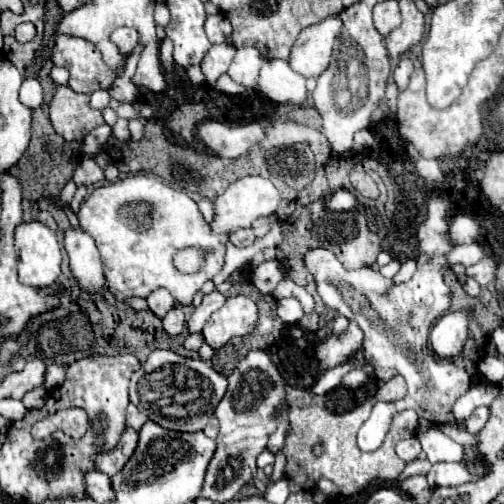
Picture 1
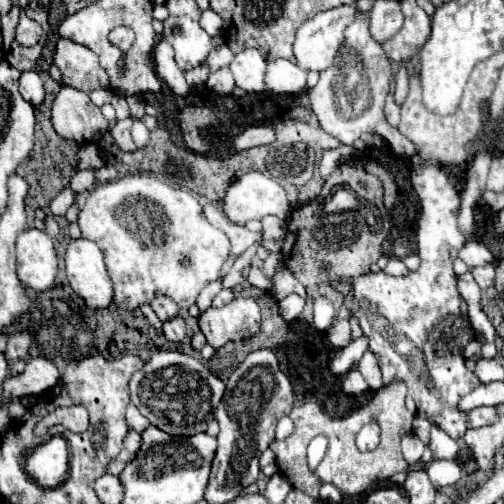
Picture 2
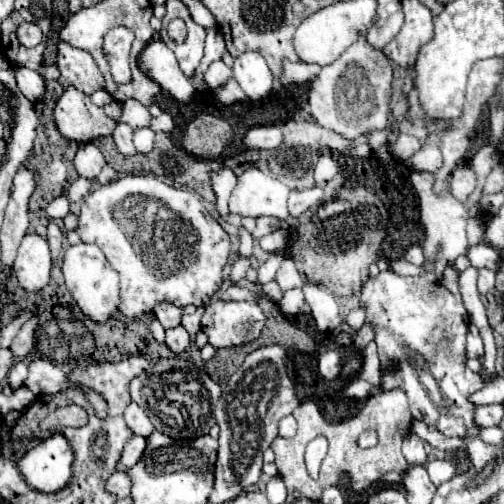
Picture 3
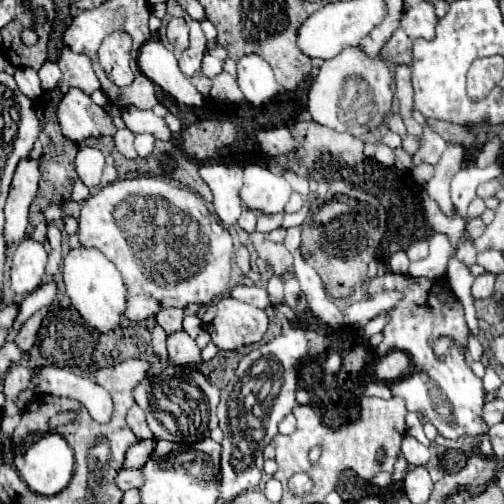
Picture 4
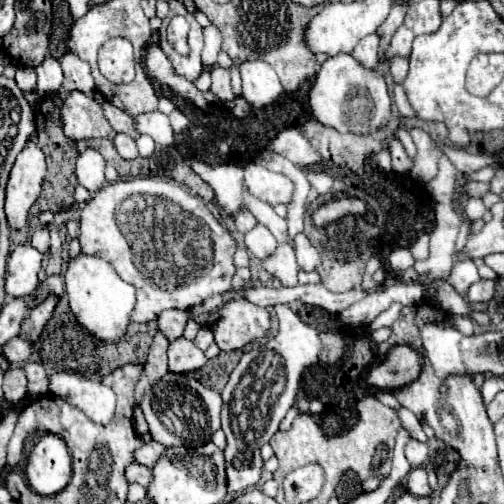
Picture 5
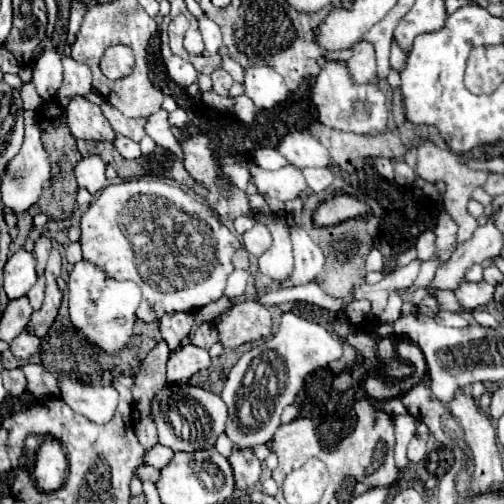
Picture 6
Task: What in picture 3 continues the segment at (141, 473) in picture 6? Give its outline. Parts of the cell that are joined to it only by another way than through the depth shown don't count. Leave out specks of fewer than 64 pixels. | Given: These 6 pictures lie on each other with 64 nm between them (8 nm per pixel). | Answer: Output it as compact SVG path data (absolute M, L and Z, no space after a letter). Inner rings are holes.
M114 472L106 482L104 482L106 492L110 492L112 496L116 496L118 500L126 498L130 494L130 480L126 476L126 472Z

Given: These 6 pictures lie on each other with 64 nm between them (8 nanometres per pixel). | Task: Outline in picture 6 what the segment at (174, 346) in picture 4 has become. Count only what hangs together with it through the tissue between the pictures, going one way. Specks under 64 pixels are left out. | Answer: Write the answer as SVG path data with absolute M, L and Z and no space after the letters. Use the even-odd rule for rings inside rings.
M182 344L170 352L168 358L168 384L184 384L202 368L208 368L210 356L194 344Z

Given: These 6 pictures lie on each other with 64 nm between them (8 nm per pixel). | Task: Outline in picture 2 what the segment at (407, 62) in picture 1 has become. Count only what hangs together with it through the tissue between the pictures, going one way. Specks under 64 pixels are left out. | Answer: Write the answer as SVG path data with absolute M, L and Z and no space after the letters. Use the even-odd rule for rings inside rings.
M402 64L398 68L398 72L394 74L394 82L396 82L396 90L394 90L394 96L396 96L396 102L402 104L406 92L408 92L408 68Z

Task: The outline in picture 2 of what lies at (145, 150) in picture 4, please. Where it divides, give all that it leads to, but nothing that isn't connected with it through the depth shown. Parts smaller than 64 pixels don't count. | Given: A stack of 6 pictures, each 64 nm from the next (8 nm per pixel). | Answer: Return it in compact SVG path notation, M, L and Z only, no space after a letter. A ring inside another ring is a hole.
M134 120L134 124L132 124L132 140L134 140L136 148L144 148L148 144L148 134L150 134L150 130L140 120Z

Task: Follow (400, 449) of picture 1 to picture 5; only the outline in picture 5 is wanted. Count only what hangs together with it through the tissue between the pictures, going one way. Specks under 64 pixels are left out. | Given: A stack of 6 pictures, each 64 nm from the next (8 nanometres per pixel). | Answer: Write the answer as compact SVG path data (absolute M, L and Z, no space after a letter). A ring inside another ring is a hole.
M410 438L406 444L406 458L412 466L422 466L428 460L428 446Z

